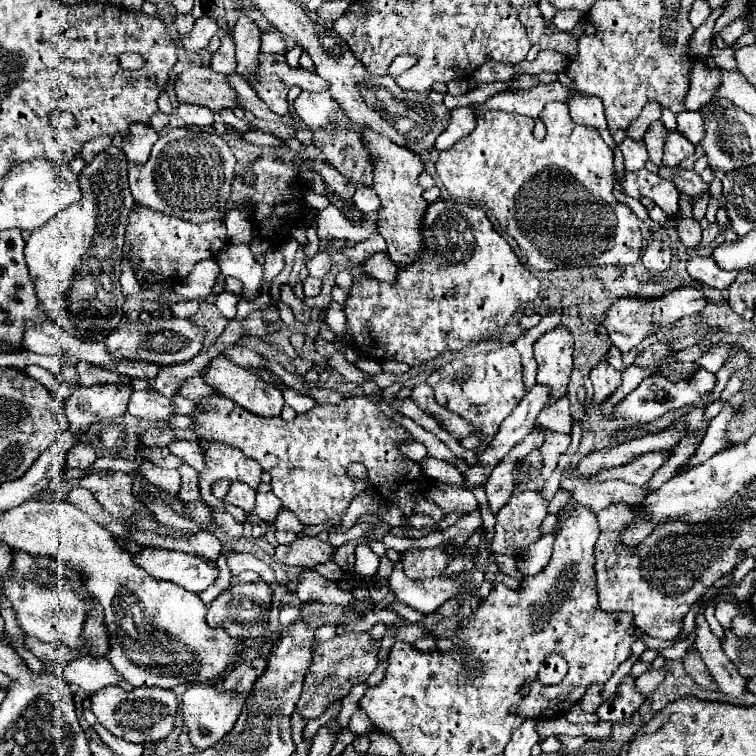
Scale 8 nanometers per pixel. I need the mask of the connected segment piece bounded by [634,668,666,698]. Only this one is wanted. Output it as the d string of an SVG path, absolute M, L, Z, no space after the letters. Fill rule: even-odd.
M660 668L660 670L650 670L650 672L642 674L642 676L638 676L638 678L634 680L634 686L636 686L642 694L646 694L646 698L648 698L648 696L654 694L654 690L656 690L656 686L662 682L664 674L666 674L664 668Z

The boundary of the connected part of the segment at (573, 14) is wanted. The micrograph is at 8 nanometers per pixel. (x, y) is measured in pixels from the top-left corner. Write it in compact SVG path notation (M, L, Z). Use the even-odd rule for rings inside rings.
M556 10L552 22L554 22L556 28L570 32L570 30L576 26L576 22L578 22L580 16L582 16L582 14L578 14L576 10Z

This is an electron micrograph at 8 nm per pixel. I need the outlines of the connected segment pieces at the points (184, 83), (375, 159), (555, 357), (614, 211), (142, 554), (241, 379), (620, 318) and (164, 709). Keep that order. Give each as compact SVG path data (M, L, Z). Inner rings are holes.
M202 66L188 68L186 72L182 72L174 80L174 92L178 102L200 104L216 112L224 106L236 106L236 92L228 84L228 80L222 74L216 74Z
M364 126L364 148L368 150L372 158L372 168L374 168L374 190L380 196L380 210L378 210L378 222L376 228L386 240L388 246L388 256L392 258L394 264L406 266L416 258L416 252L422 248L422 238L420 238L420 226L422 226L422 216L426 212L426 200L422 198L422 188L418 186L416 178L424 170L424 162L420 156L406 146L396 146L390 142L390 138L384 138L382 134L376 134L376 130L368 130Z
M566 326L544 332L534 342L534 358L538 362L538 382L552 388L548 404L566 394L572 372L574 336Z
M548 102L540 114L540 120L546 126L544 140L534 138L534 118L502 110L490 110L480 116L472 134L440 152L436 172L448 194L458 202L462 198L468 204L476 204L486 210L490 208L500 228L516 242L552 242L550 246L530 252L540 260L556 260L556 264L548 270L604 264L628 266L638 262L644 252L640 220L612 194L614 152L606 146L602 136L596 134L596 130L572 122L566 102Z
M144 546L138 552L130 552L130 558L136 566L146 570L150 576L174 582L184 590L196 594L204 592L218 578L216 564L202 562L200 558L184 552Z
M226 356L214 358L206 366L204 382L208 382L218 394L230 398L232 402L240 404L244 410L250 410L252 414L258 414L258 416L278 416L282 406L284 406L284 396L282 396L282 392L274 384L268 384L262 378L258 378L254 372L250 372L250 370L246 370L242 366L232 364Z
M682 284L662 296L656 298L642 298L642 296L626 296L614 302L614 306L606 312L606 320L602 322L608 330L610 342L620 348L622 352L638 346L652 330L658 330L662 324L672 324L684 316L700 314L708 306L708 300L704 296L702 286Z
M106 686L94 692L90 700L92 700L92 712L96 714L98 722L122 740L136 744L150 744L170 736L170 732L174 730L174 720L178 714L178 698L174 690L134 688L132 692L126 692L118 686Z

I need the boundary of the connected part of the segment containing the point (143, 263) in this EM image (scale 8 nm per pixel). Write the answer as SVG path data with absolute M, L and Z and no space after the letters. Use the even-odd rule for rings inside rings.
M134 204L132 214L128 214L128 264L132 268L142 268L156 272L164 278L184 279L196 262L214 258L226 246L226 226L224 222L190 224L162 212L148 210L148 206Z

